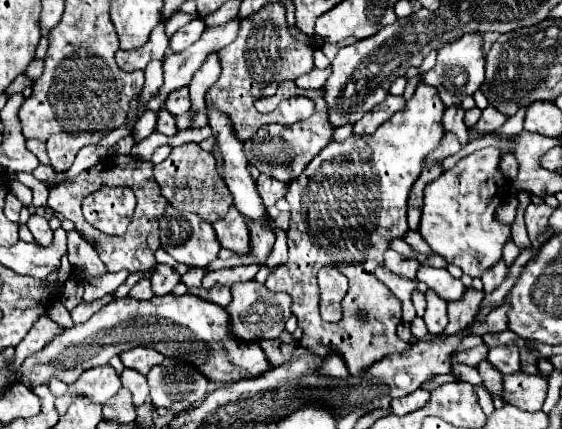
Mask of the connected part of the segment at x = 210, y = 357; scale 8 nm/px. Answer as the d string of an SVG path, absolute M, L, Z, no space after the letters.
M167 294L151 300L135 300L125 296L105 304L87 322L75 324L39 352L27 356L17 370L17 380L25 382L29 390L47 384L49 378L59 378L65 384L73 384L83 370L107 364L115 354L123 354L125 350L137 346L147 346L167 358L189 362L209 382L221 386L239 382L241 378L257 378L257 374L273 370L259 342L237 340L237 336L231 332L229 314L225 308L213 306L211 302L205 302L193 294Z

